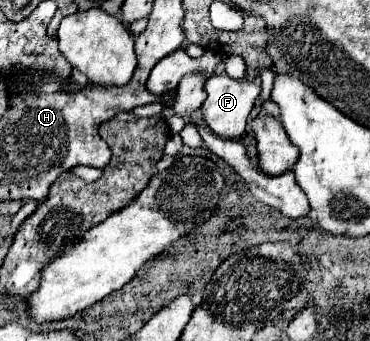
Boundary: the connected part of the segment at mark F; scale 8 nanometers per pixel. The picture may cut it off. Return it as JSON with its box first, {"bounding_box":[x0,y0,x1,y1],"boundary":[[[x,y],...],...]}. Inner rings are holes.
{"bounding_box":[203,72,261,138],"boundary":[[[225,72],[213,74],[205,84],[205,92],[207,92],[207,100],[203,102],[203,118],[205,118],[207,126],[223,138],[239,138],[247,128],[249,112],[255,106],[255,100],[261,92],[261,78],[243,76],[239,80],[233,80]]]}

